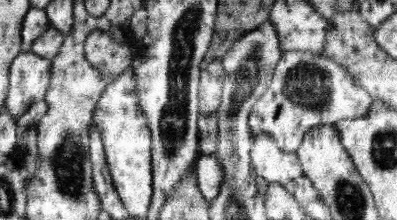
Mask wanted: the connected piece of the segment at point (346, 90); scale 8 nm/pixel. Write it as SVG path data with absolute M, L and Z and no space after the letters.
M289 51L282 52L281 59L276 64L277 70L274 72L271 84L267 91L263 93L251 108L249 114L249 127L253 134L267 133L274 137L275 143L286 152L296 152L302 146L302 140L309 128L317 124L335 124L341 120L355 120L363 118L374 97L367 93L361 86L358 86L353 75L337 64L333 59L329 59L324 54L314 54L313 52Z

